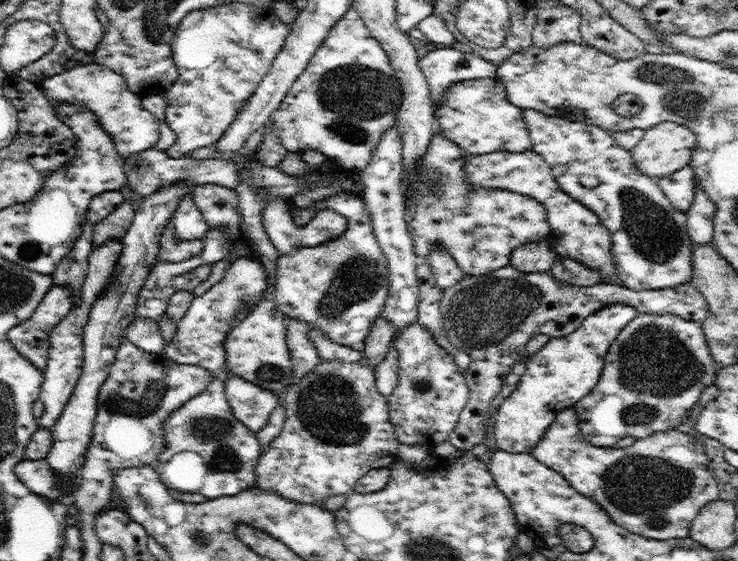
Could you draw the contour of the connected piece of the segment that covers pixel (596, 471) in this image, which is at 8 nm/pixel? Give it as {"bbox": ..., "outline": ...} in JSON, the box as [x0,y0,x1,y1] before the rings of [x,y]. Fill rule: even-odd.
{"bbox":[531,406,719,540],"outline":[[[572,406],[556,415],[531,454],[541,464],[560,472],[560,475],[564,476],[564,479],[568,480],[580,495],[602,506],[612,518],[612,522],[630,532],[654,540],[690,537],[690,525],[699,511],[706,504],[719,499],[717,479],[709,468],[709,459],[702,444],[696,440],[696,437],[684,435],[675,428],[656,432],[648,436],[646,442],[637,439],[628,448],[596,447],[581,436],[578,418]]]}

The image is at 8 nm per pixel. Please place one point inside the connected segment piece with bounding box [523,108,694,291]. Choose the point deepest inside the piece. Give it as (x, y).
(650, 244)

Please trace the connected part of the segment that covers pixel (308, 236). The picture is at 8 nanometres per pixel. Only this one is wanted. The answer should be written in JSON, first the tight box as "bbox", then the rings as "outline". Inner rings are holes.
{"bbox":[262,195,348,256],"outline":[[[270,195],[264,209],[262,209],[262,224],[264,224],[264,231],[268,239],[272,240],[272,244],[276,246],[279,256],[288,256],[298,248],[318,248],[326,244],[326,242],[340,237],[346,230],[348,222],[344,216],[334,212],[333,210],[326,209],[317,213],[315,218],[308,224],[299,228],[294,219],[292,219],[293,203],[288,197],[280,197],[280,195]]]}

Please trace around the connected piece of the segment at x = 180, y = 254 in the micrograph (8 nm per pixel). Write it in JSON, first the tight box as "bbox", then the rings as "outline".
{"bbox":[154,221,204,265],"outline":[[[168,221],[160,236],[160,247],[158,247],[158,255],[156,255],[154,265],[158,262],[190,260],[190,258],[198,256],[202,252],[202,248],[204,248],[204,239],[176,240],[174,224]]]}

